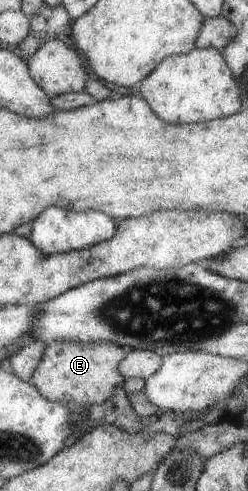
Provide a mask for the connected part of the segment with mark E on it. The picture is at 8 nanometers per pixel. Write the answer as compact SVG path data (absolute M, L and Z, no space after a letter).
M54 341L47 345L44 356L35 370L32 382L38 390L51 401L66 403L69 406L97 405L111 399L118 385L122 385L127 378L121 373L121 362L129 355L122 345L115 342L82 342L82 341Z

